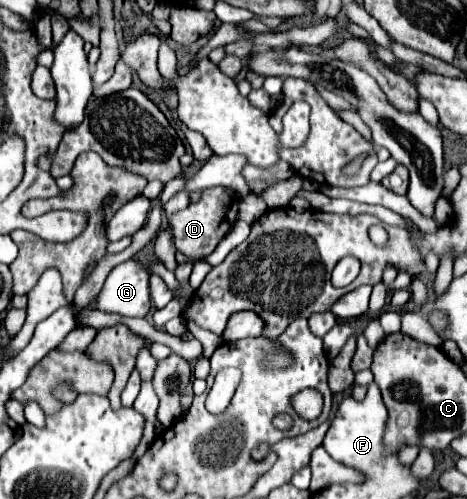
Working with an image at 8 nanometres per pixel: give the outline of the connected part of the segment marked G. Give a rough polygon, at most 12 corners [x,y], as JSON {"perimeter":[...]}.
{"perimeter":[[136,259],[116,265],[94,307],[146,317],[150,273]]}

